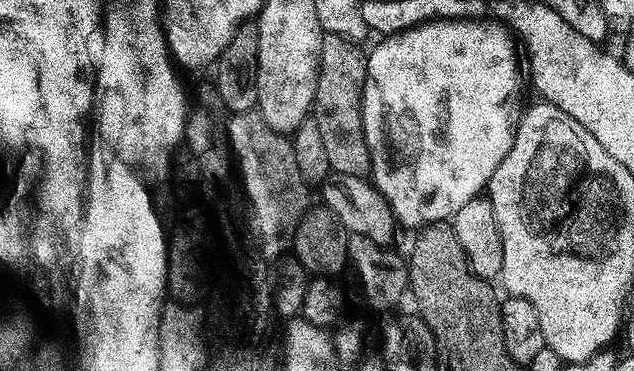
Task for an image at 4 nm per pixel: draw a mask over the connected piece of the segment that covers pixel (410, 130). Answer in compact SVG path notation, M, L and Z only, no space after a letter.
M462 19L460 21L428 21L426 25L416 25L413 29L404 29L401 33L394 33L386 36L373 50L368 50L367 60L365 63L365 86L361 92L361 118L363 119L363 135L367 141L367 151L369 152L369 172L368 176L371 178L371 184L374 189L380 193L386 205L389 206L390 213L398 222L401 221L407 228L413 229L412 231L421 231L426 228L430 223L445 223L452 219L453 216L459 211L459 207L463 207L463 203L471 203L473 197L478 196L488 186L491 175L495 175L495 167L499 167L499 163L503 161L503 155L507 155L507 151L511 151L511 143L513 142L513 131L519 120L519 108L517 109L517 100L521 97L521 77L523 81L523 73L517 70L517 57L519 61L519 53L515 48L515 41L512 36L507 32L506 26L501 23L492 25L491 22L485 21L486 19Z

